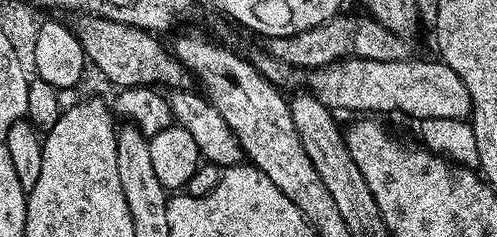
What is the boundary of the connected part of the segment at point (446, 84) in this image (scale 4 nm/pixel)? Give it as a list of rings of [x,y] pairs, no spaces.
[[[342,58],[336,64],[315,68],[308,73],[308,91],[331,110],[346,108],[353,114],[377,114],[373,112],[403,112],[414,116],[417,122],[431,118],[466,119],[472,113],[473,103],[463,78],[451,70],[440,58],[434,60],[359,60]]]

